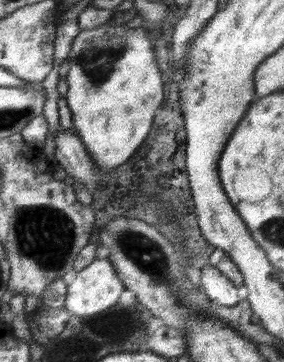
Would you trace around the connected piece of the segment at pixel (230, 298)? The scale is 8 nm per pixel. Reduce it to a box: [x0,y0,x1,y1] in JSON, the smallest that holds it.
[198,266,243,307]

